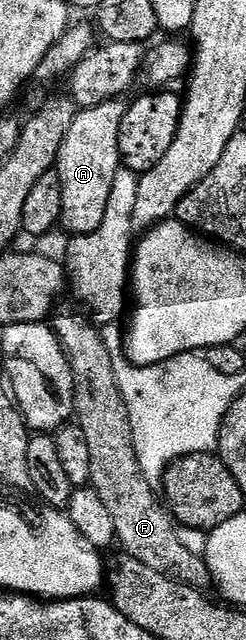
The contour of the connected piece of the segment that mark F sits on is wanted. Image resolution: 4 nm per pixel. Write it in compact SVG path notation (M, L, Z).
M81 312L78 313L71 317L55 316L52 328L74 372L74 417L88 439L92 455L90 485L96 495L104 499L104 507L108 507L112 515L112 524L118 536L117 544L123 545L126 548L123 550L144 563L144 567L152 567L152 571L160 575L178 581L181 585L190 585L193 589L209 590L212 578L205 560L192 555L192 551L180 543L179 526L169 508L160 500L159 494L158 497L154 494L155 486L144 475L144 471L140 471L128 407L122 398L112 355L108 355L104 347L99 326L87 320Z

